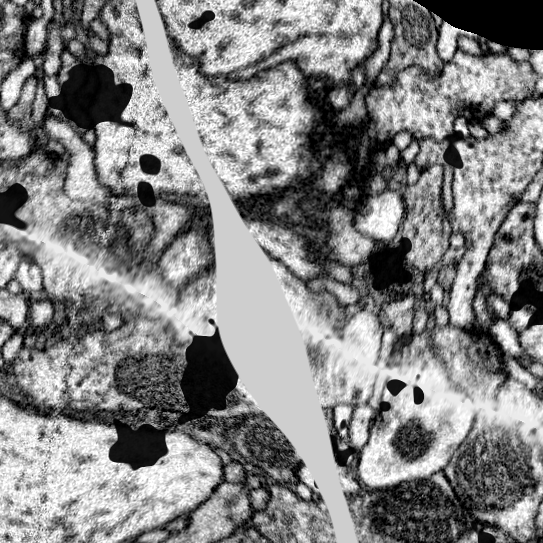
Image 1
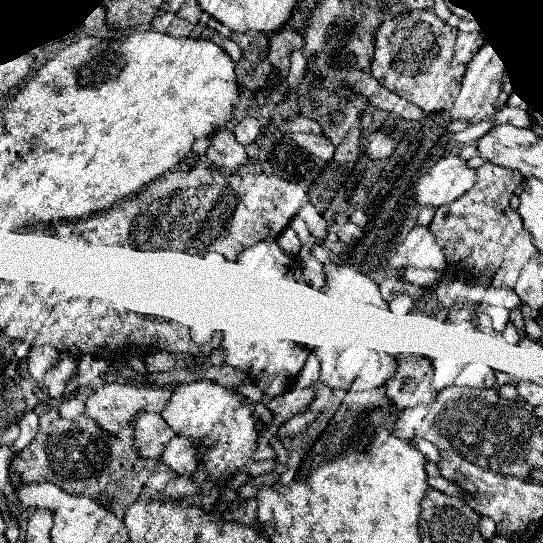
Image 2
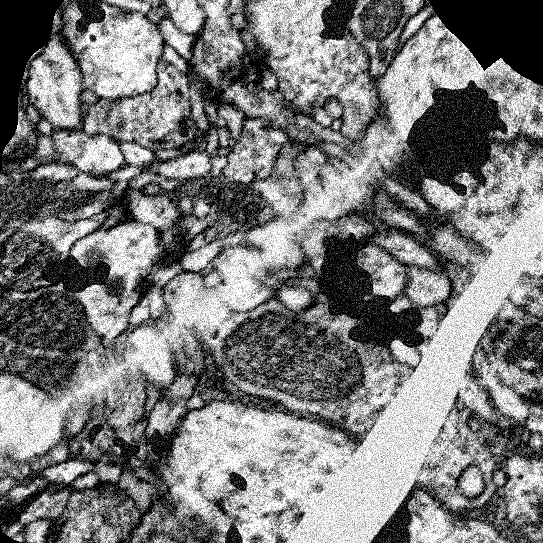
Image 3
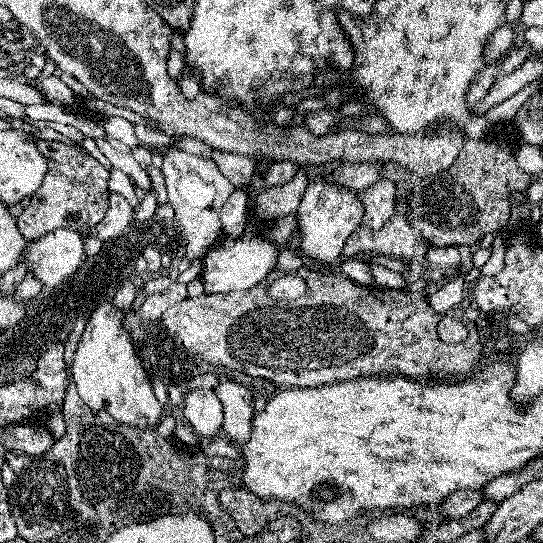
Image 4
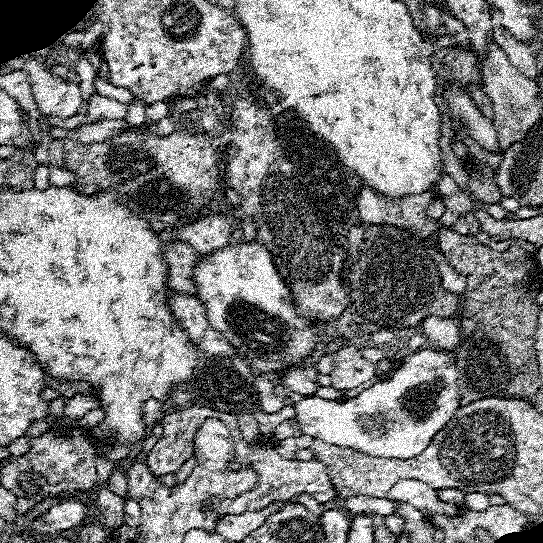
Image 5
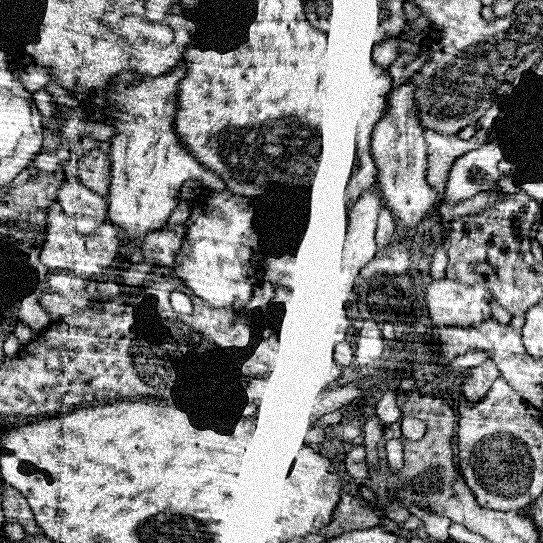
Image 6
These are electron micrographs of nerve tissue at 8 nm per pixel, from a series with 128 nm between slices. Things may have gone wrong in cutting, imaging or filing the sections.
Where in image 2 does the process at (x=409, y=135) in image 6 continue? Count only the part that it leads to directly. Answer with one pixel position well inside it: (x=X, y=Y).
(x=408, y=386)

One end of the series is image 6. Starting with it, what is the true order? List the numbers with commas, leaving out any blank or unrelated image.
6, 2, 4, 3, 1, 5

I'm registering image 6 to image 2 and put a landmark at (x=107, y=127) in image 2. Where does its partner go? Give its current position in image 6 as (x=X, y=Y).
(x=150, y=473)

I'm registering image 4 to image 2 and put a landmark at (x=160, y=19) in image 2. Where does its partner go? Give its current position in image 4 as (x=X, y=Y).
(x=259, y=535)

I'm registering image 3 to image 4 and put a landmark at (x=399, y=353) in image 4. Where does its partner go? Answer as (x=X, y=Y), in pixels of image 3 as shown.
(x=366, y=420)

